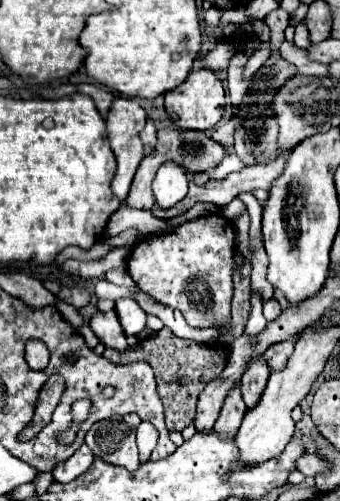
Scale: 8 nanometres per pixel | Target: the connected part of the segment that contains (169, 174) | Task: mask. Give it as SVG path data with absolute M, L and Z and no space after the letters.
M172 162L160 166L160 170L154 178L152 190L154 190L156 204L160 208L168 210L168 208L176 206L188 192L188 178L186 178L184 168L178 164L172 164Z

